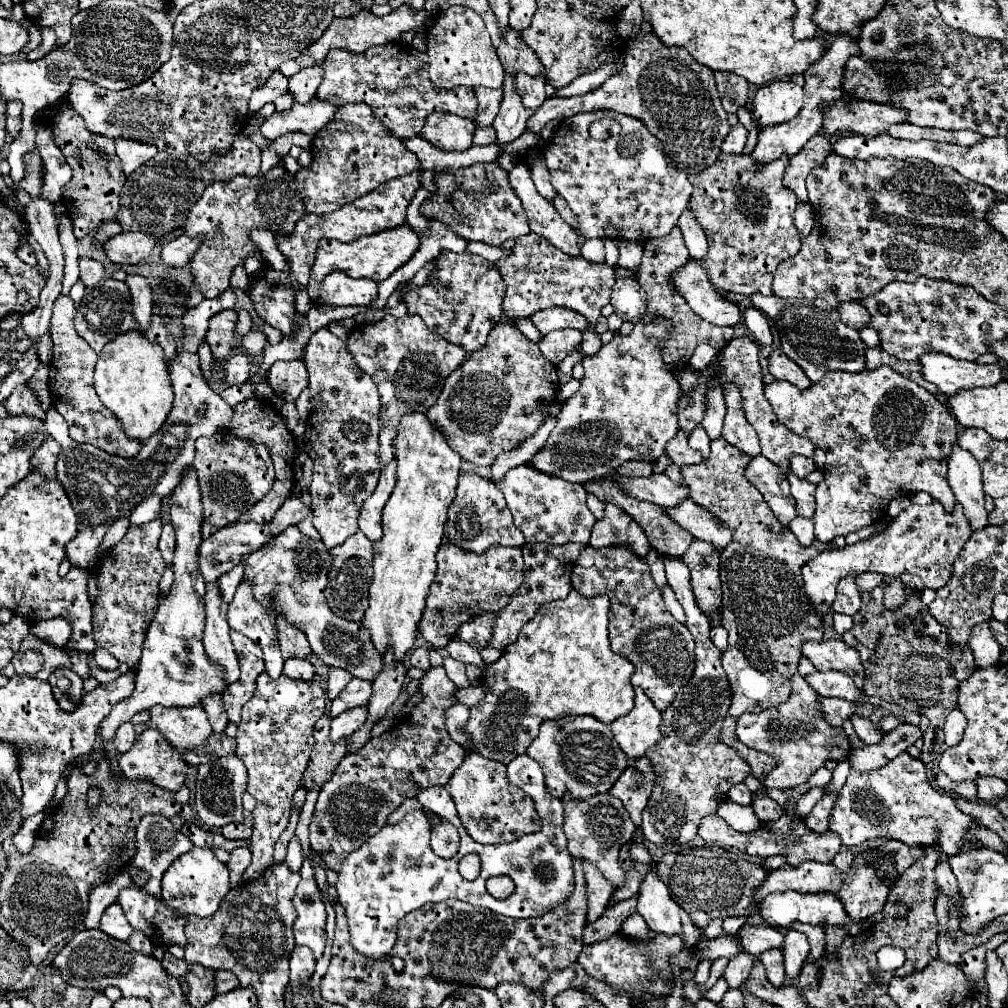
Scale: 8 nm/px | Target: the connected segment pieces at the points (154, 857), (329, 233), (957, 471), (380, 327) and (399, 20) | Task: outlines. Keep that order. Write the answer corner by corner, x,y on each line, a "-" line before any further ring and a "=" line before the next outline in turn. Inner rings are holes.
161,815
143,817
139,827
137,827
137,855
131,861
133,867
141,867
151,875
149,883
143,889
151,895
161,895
161,877
163,877
163,873
167,871
167,867
177,857
181,857
183,853
187,853
191,849
193,849
193,843
181,831
175,831
175,827
173,827
173,823
169,823
169,819
165,819
=
417,169
401,179
391,179
389,183
383,183
381,187
377,187
377,191
371,191
369,195
363,195
359,199
355,199
353,203
329,213
329,215
305,215
305,219
297,221
297,227
293,229
293,235
275,235
275,243
277,249
285,255
287,263
289,263
289,275
293,281
297,281
301,285
301,289
307,289
307,275
311,271
313,259
315,259
315,251
317,251
317,243
327,237
327,239
337,239
337,241
345,241
351,243
353,239
359,239
363,235
373,235
385,229
393,229
393,227
401,227
407,223
405,219
405,211
407,205
411,203
417,187
421,187
421,173
423,169
=
953,445
949,457
949,485
963,505
971,531
979,531
989,525
989,513
985,509
985,493
981,485
981,469
973,455
959,445
=
385,315
381,321
371,325
359,325
351,331
347,339
349,353
357,359
359,369
371,375
373,383
381,393
381,433
379,433
379,459
387,465
393,459
393,439
397,437
397,425
407,413
427,413
437,401
445,379
455,371
463,359
465,351
461,347
445,341
441,335
429,331
419,315
391,317
-
413,373
413,381
399,381
403,375
=
405,5
391,11
385,17
375,17
371,11
361,11
353,17
347,17
347,19
333,19
329,29
325,29
325,33
305,53
301,53
297,57
297,63
299,63
299,67
315,67
325,59
327,51
331,51
331,49
345,49
349,53
363,53
369,47
399,41
399,33
403,33
403,31
409,31
409,29
423,31
429,27
429,23
431,23
431,17
427,17
425,11
419,11
417,15
413,15
409,11
409,7
405,7

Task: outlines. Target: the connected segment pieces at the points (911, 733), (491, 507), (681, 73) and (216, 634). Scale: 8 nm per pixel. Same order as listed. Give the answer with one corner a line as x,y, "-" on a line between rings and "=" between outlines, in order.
903,723
895,731
885,735
881,739
881,743
853,749
849,753
851,767
857,771
871,771
871,769
883,767
885,763
893,761
901,751
907,751
907,747
911,747
921,737
923,737
923,733
917,731
915,725
=
473,473
459,475
457,495
449,507
445,531
447,541
473,553
483,553
491,545
515,545
515,547
525,545
524,535
521,531
517,531
501,491
497,491
497,487
493,487
491,481
485,481
=
651,33
637,35
637,39
629,43
625,67
599,89
569,99
545,99
545,103
529,119
527,131
537,135
551,119
563,119
597,109
613,109
641,119
649,133
663,143
663,151
669,161
687,175
697,175
697,171
715,163
721,153
721,143
731,129
727,113
719,101
713,71
709,67
701,67
685,49
661,45
=
207,583
205,595
205,631
203,631
203,647
205,655
213,659
213,663
225,667
225,683
235,683
239,675
237,655
229,637
229,623
227,623
227,605
223,603
217,583

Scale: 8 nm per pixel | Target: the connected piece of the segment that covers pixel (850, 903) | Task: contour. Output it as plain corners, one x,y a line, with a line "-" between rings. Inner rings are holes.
859,867
853,871
853,879
833,895
837,895
837,899
841,897
847,915
857,923
883,909
889,889
891,883
877,879
877,875
873,875
873,867

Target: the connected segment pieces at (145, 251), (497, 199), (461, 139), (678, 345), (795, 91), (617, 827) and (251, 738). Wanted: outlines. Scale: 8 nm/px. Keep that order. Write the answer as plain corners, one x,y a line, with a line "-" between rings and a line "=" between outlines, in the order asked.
119,233
103,243
103,253
109,261
119,265
135,265
153,254
157,239
145,233
=
495,161
477,163
467,169
447,169
435,177
437,193
433,203
425,203
421,209
427,217
439,219
443,225
449,225
457,235
467,241
481,241
487,245
501,245
507,239
517,239
529,233
529,223
521,201
509,185
509,175
=
433,113
429,115
419,137
441,151
465,151
473,145
473,133
475,123
471,119
451,113
=
675,227
669,235
661,237
661,239
651,239
643,245
643,263
637,271
637,281
641,283
641,287
647,293
647,313
643,315
643,321
649,323
649,319
657,319
657,317
665,317
673,323
673,335
669,339
665,339
663,343
663,359
667,365
671,367
687,367
691,353
697,345
701,343
709,343
715,349
723,349
731,339
733,339
733,327
715,327
711,323
705,323
683,299
683,295
677,295
677,291
673,291
673,283
669,283
669,275
673,275
673,271
677,271
677,267
687,263
687,247
683,243
683,235
679,231
679,227
=
775,81
757,91
753,111
757,113
757,125
767,127
793,119
801,111
801,107
803,89
791,81
=
565,793
563,807
565,807
563,831
565,831
567,843
569,843
569,853
575,859
591,861
605,875
605,879
611,881
613,891
617,887
621,887
621,883
625,881
625,871
617,863
619,851
627,841
631,841
631,837
635,833
635,825
631,823
623,803
619,799
615,799
613,795
607,795
607,793
605,795
593,795
587,801
575,801
569,793
=
267,673
259,675
255,695
249,699
249,703
243,705
243,717
241,717
241,723
237,725
237,737
235,737
235,741
237,741
235,755
241,757
241,761
245,763
247,771
249,771
247,791
257,801
257,805
253,809
255,827
253,827
253,837
251,837
253,863
243,873
245,881
255,881
257,877
263,875
263,871
269,865
273,865
273,845
279,839
279,835
285,831
285,827
289,825
291,797
301,787
301,777
307,769
309,755
313,749
313,735
311,733
313,733
313,727
323,713
325,713
325,691
321,689
319,681
295,681
295,679
289,679
285,675
281,675
279,679
271,679

